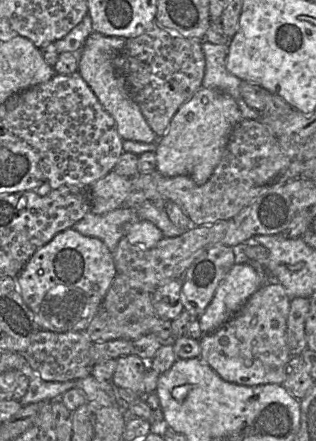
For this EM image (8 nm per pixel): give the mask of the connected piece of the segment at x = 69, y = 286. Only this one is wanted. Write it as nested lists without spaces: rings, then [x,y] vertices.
[[[73,228],[66,229],[54,236],[47,244],[39,248],[32,257],[27,261],[22,271],[16,277],[18,291],[28,308],[33,312],[34,319],[40,329],[48,330],[56,333],[62,332],[84,332],[94,316],[96,315],[107,291],[109,290],[114,278],[116,276],[116,268],[113,260],[112,253],[107,246],[98,238],[87,237]]]

